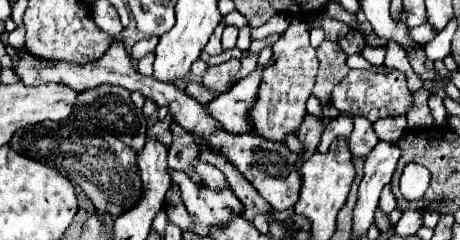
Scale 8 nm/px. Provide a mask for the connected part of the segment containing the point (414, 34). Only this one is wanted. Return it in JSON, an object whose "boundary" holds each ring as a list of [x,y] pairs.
{"boundary":[[[426,23],[426,25],[420,25],[420,27],[414,27],[414,29],[410,29],[408,31],[408,35],[412,37],[412,39],[416,39],[416,43],[422,43],[422,45],[426,45],[430,39],[434,39],[436,35],[432,35],[432,27]]]}

